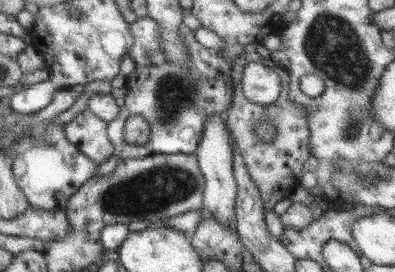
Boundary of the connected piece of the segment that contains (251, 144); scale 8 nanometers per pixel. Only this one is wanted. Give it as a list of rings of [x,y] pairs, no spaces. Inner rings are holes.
[[[257,52],[252,54],[242,53],[232,66],[232,80],[234,85],[234,99],[231,107],[228,108],[225,116],[226,128],[230,136],[233,137],[232,146],[235,146],[249,170],[253,182],[257,184],[261,198],[263,198],[266,212],[273,210],[275,204],[283,198],[291,197],[293,191],[298,186],[301,177],[301,170],[305,161],[312,161],[313,156],[310,151],[310,131],[307,112],[304,112],[299,105],[289,100],[290,85],[288,69],[277,66],[273,60],[261,57]],[[250,63],[262,63],[264,66],[278,72],[282,80],[282,94],[279,102],[271,105],[261,106],[247,100],[242,88],[242,78],[245,66]],[[263,120],[269,120],[274,124],[277,135],[273,142],[263,142],[255,135],[254,129]]]

